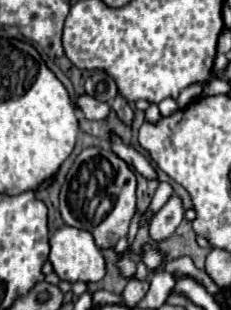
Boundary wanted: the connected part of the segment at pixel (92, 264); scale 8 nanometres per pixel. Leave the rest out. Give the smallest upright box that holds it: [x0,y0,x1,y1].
[50,226,106,282]

